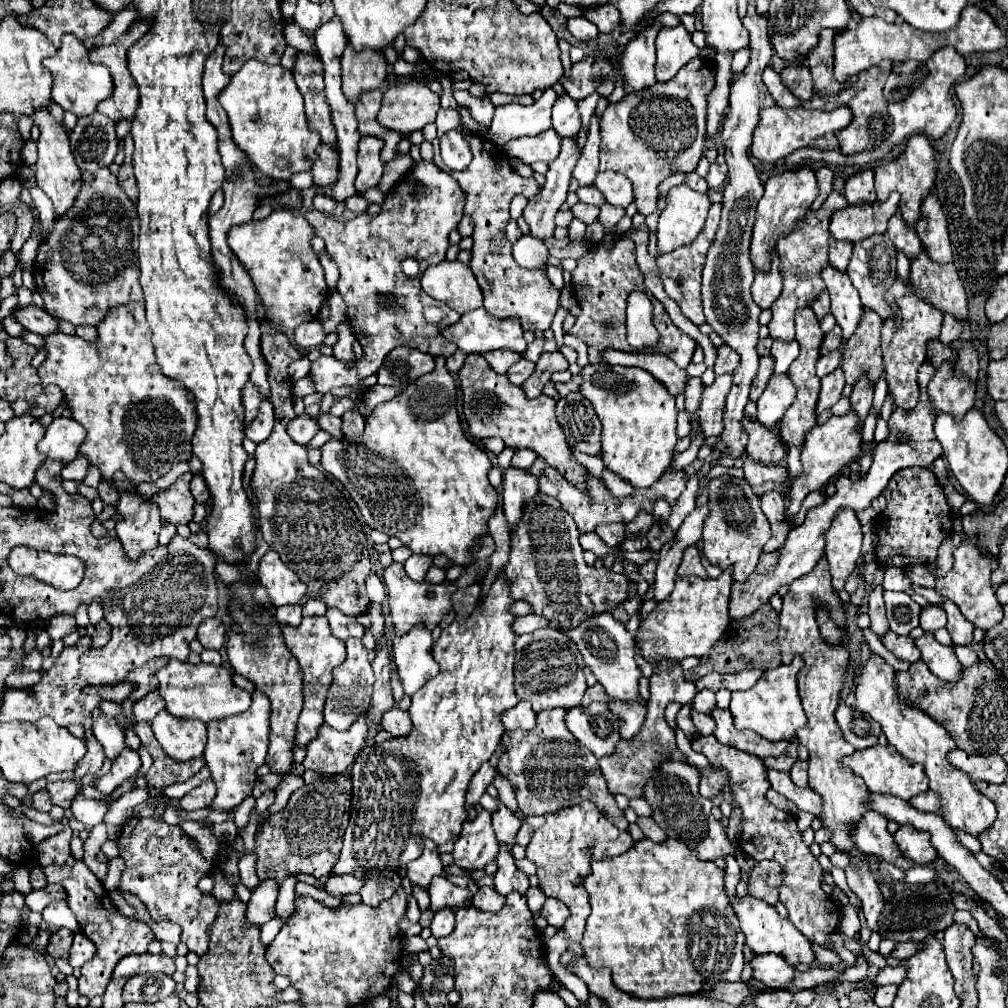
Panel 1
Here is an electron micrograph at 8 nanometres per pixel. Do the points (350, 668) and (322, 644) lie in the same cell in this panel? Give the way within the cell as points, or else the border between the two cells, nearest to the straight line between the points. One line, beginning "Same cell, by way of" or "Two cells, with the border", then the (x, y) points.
Two cells, with the border (325, 725), (323, 709), (330, 686), (332, 685), (332, 672), (336, 666), (342, 664), (345, 660), (345, 643)

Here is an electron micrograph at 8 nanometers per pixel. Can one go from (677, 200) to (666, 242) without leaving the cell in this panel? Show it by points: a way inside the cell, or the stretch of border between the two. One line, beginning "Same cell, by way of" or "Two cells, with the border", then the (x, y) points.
Same cell, by way of (672, 221)

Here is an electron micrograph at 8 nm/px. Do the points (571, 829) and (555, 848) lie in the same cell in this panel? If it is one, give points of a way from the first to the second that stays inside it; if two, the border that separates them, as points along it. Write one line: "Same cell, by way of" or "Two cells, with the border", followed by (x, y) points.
Same cell, by way of (566, 838)

